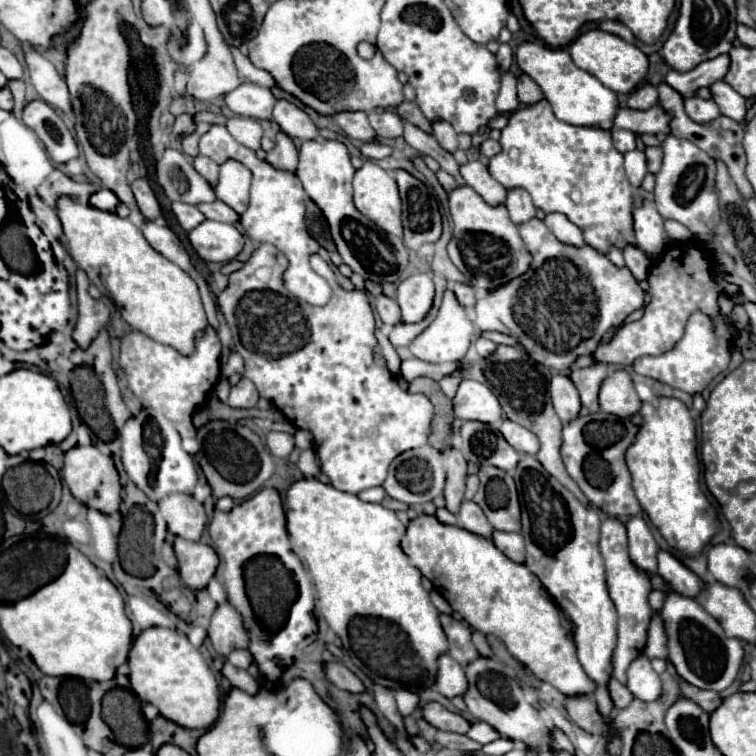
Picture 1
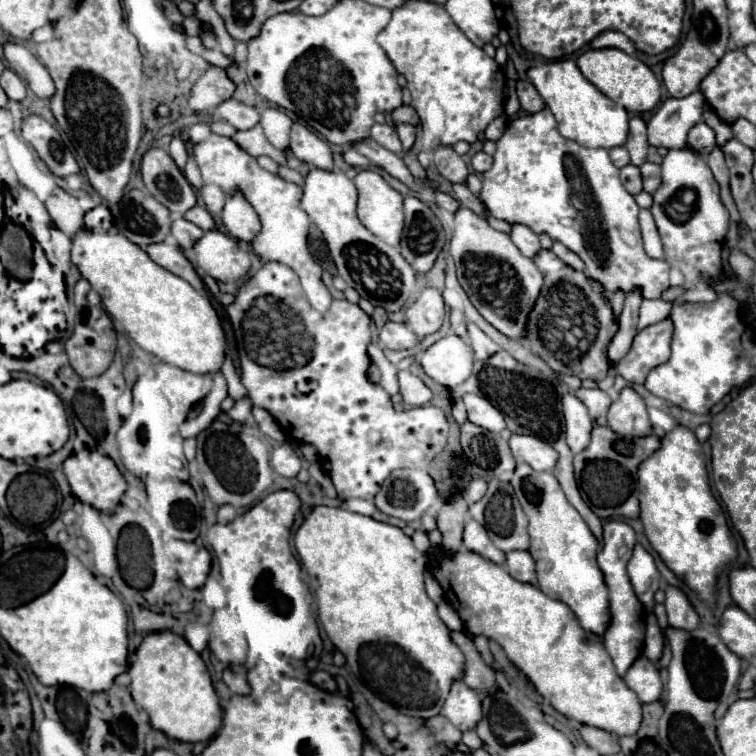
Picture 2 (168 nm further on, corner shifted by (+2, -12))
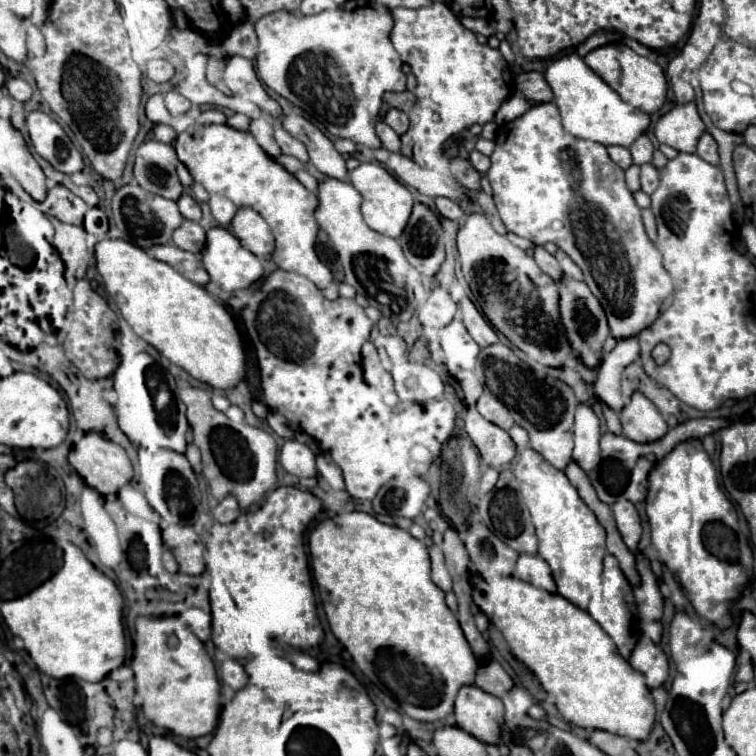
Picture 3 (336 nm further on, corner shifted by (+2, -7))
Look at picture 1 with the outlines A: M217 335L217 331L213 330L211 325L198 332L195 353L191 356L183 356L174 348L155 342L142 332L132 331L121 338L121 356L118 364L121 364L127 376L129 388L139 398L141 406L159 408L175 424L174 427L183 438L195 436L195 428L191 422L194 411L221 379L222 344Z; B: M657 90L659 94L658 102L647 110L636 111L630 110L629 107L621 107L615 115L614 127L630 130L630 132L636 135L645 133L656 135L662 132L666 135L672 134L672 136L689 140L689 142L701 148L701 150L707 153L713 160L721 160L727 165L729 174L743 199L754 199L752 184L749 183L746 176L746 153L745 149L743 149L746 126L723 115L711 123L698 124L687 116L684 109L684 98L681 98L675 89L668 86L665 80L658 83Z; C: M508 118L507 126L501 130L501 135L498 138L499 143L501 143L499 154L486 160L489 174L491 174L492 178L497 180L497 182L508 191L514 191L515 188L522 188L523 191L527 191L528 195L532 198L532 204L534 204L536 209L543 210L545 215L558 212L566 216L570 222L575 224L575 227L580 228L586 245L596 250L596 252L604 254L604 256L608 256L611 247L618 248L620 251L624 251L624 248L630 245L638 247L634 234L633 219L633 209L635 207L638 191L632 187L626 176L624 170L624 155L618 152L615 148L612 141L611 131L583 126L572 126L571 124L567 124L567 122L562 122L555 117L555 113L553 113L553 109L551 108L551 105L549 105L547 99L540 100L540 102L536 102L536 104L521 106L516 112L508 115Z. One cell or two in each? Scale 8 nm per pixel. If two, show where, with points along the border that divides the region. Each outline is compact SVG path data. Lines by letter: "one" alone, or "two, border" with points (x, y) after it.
A: one
B: two, border (656, 103), (671, 117), (669, 123), (670, 133)
C: one

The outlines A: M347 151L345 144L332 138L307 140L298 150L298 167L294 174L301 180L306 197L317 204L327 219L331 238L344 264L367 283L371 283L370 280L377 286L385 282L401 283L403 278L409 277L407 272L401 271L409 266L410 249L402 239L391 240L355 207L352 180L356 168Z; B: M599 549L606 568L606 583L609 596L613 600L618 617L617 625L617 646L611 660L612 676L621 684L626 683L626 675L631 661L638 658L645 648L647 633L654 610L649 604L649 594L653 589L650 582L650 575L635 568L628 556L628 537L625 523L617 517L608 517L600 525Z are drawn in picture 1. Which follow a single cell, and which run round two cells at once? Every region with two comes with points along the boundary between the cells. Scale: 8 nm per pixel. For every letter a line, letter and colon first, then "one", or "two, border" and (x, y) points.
A: one
B: one

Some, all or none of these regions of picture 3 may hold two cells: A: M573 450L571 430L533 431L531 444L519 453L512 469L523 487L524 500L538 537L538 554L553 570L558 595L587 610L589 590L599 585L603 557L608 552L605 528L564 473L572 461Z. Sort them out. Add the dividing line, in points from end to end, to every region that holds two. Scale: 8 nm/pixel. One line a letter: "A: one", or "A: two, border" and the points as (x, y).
A: two, border (529, 446), (555, 467), (563, 471)

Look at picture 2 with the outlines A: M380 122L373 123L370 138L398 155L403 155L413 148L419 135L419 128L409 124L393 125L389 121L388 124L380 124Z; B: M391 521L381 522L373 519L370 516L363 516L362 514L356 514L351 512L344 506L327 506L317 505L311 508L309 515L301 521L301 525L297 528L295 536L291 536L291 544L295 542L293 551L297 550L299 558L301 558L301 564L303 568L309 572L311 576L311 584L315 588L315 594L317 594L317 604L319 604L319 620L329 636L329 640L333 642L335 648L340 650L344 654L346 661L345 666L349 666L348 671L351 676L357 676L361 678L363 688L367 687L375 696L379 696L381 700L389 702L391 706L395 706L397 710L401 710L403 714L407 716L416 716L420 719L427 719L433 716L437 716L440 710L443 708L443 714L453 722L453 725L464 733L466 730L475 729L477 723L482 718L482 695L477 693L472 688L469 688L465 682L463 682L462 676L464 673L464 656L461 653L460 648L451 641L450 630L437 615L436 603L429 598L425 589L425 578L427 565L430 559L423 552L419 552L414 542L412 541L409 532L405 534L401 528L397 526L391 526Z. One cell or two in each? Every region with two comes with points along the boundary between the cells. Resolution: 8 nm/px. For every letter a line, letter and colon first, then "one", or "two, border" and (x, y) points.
A: two, border (394, 125), (399, 139), (404, 152)
B: two, border (461, 679), (455, 679), (450, 684), (442, 705), (443, 707)

